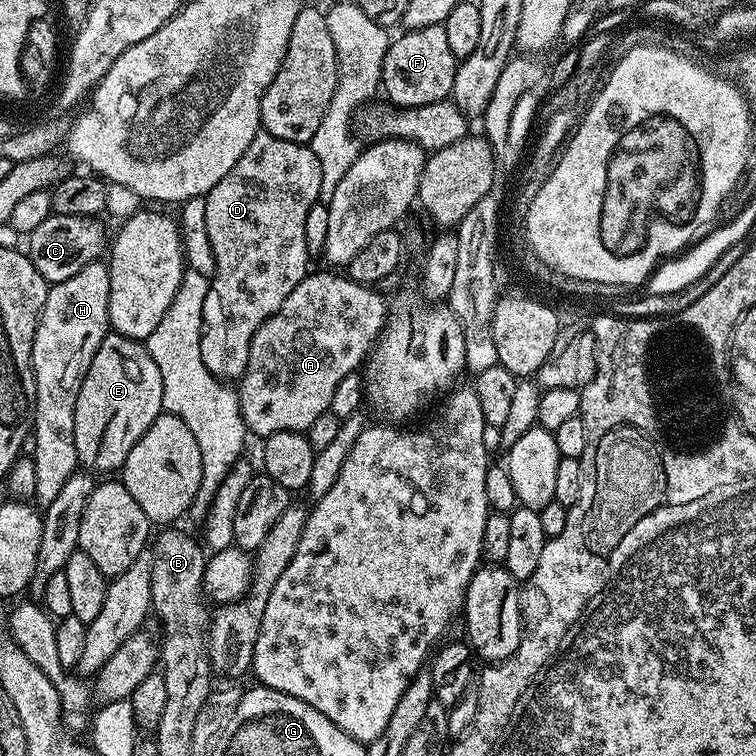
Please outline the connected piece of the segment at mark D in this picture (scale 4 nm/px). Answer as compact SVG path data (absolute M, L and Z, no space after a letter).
M262 130L254 142L246 146L246 154L234 162L230 174L226 174L226 178L222 178L222 182L218 182L218 186L214 186L203 197L204 232L212 247L216 273L210 276L200 345L202 362L206 362L206 370L210 370L217 380L240 380L247 368L251 339L255 332L278 311L290 292L309 274L306 214L310 214L310 206L320 200L321 190L322 166L318 166L318 158L311 146L286 142Z

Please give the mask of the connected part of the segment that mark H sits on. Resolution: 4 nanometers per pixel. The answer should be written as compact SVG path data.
M100 258L83 266L72 278L49 287L46 306L40 315L32 343L32 369L36 383L32 434L38 440L38 446L31 459L37 505L46 506L54 502L66 478L78 470L74 450L74 406L78 402L78 390L82 390L86 370L90 370L90 362L94 362L98 346L110 332L109 298L110 274L107 263Z

